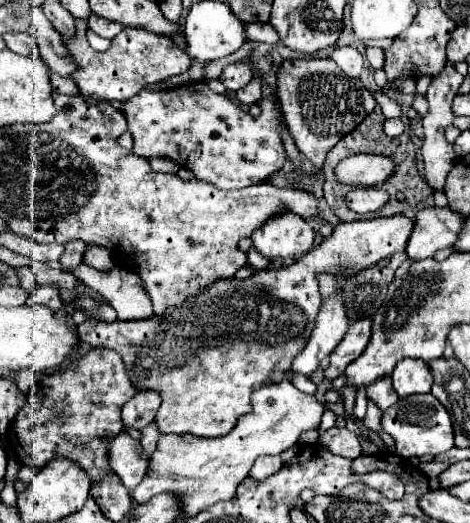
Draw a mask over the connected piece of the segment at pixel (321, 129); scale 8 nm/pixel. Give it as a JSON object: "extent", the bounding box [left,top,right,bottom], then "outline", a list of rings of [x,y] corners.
{"extent":[276,59,376,173],"outline":[[[294,59],[284,61],[276,73],[276,91],[280,109],[288,125],[290,135],[302,155],[320,173],[326,161],[326,153],[352,129],[356,129],[368,113],[376,107],[376,101],[362,85],[360,79],[346,79],[332,59]]]}

